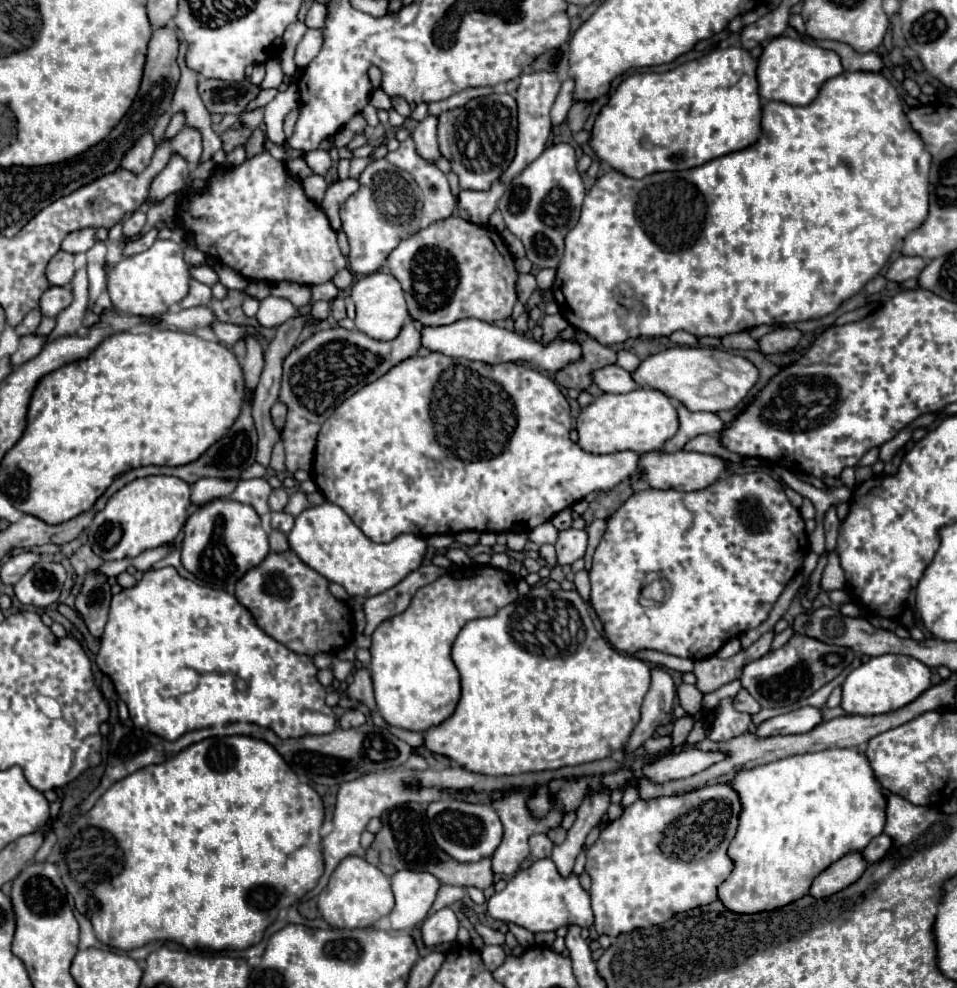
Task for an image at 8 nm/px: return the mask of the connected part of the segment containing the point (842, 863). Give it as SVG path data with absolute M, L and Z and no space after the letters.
M859 851L847 853L845 857L841 857L833 865L829 865L829 869L819 873L819 877L813 881L809 893L817 899L829 897L829 895L853 885L853 881L857 881L857 877L861 877L861 873L867 869L867 865L869 863L865 861L865 857Z

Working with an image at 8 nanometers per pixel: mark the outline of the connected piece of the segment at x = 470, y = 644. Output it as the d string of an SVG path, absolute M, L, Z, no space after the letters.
M543 585L531 587L527 595L501 607L495 617L469 621L453 643L451 659L461 675L461 699L449 719L445 719L441 725L429 727L423 733L425 747L437 755L449 757L451 761L455 761L463 769L469 769L471 773L483 773L483 775L519 775L529 771L561 769L565 765L581 765L581 763L605 759L615 751L621 751L625 747L625 741L629 741L629 733L633 733L637 721L641 719L641 703L651 685L649 667L641 659L633 655L625 655L607 643L607 639L595 629L589 609L577 591L547 591Z

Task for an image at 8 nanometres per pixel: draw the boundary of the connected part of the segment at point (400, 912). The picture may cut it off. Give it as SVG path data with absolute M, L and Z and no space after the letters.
M401 871L391 879L395 893L395 907L389 913L391 929L409 931L427 917L441 883L431 873L417 871Z

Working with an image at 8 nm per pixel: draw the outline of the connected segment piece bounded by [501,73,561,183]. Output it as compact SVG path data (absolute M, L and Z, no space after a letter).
M529 73L529 75L521 75L519 77L519 89L515 91L515 101L519 105L519 115L517 115L517 149L515 149L515 159L511 161L511 165L505 169L505 173L501 175L503 183L509 183L511 179L515 179L527 165L531 165L545 149L545 143L549 139L551 133L551 117L549 111L553 107L553 101L559 93L561 81L555 73Z

